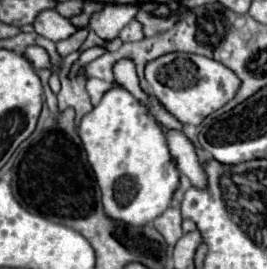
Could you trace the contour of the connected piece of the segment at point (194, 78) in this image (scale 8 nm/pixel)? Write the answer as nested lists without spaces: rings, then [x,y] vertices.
[[[184,52],[164,54],[162,58],[148,62],[146,80],[152,86],[152,94],[170,114],[174,114],[182,124],[194,124],[194,126],[198,126],[212,112],[226,106],[242,84],[242,80],[224,64],[206,56],[184,54]]]

